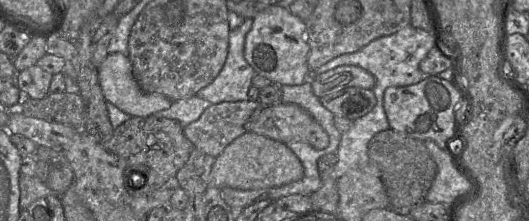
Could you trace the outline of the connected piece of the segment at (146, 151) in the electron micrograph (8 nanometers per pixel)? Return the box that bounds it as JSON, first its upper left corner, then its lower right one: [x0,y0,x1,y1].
[108,117,194,197]

